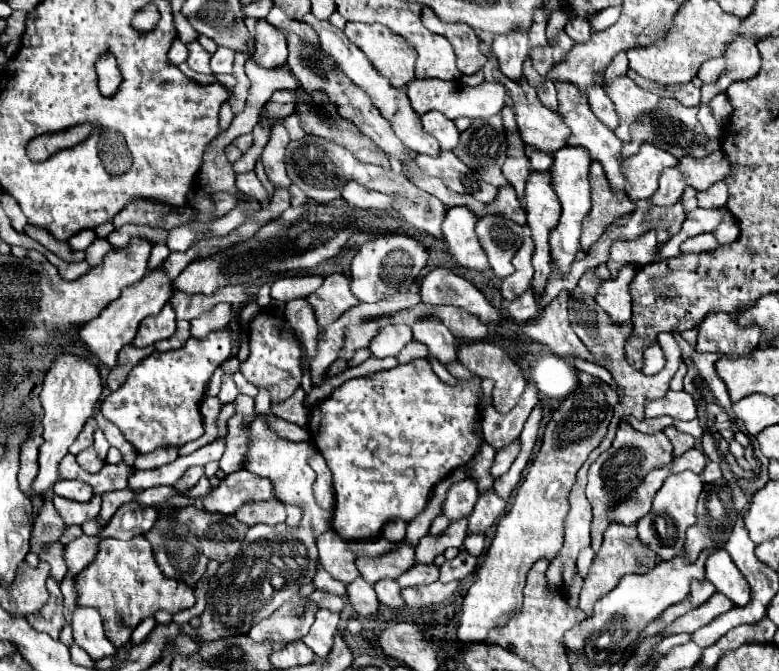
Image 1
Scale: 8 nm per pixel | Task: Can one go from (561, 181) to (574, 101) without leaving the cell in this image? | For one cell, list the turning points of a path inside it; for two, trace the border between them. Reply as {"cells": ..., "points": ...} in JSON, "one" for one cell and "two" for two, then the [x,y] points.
{"cells":"two","points":[[567,144],[571,146],[585,148],[585,150],[589,152],[589,156],[593,159],[593,161]]}

